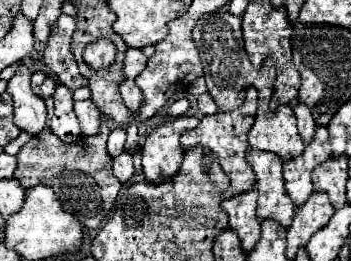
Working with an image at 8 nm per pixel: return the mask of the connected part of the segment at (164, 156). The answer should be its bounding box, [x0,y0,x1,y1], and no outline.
[141,117,195,183]

